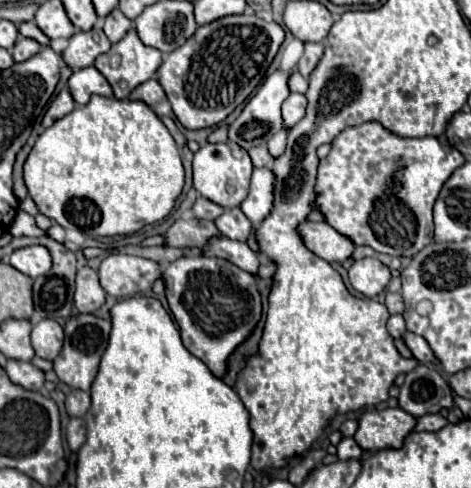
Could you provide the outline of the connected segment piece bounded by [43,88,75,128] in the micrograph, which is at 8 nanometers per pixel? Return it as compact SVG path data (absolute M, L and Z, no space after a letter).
M63 88L63 90L57 94L57 98L51 102L51 106L47 108L47 112L45 112L45 116L43 116L43 128L49 128L55 120L67 116L73 108L75 108L73 96L71 96L71 92L69 92L67 88Z

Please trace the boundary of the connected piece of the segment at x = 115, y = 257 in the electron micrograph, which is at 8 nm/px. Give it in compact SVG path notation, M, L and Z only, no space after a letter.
M111 254L99 266L101 286L115 298L147 294L157 278L161 278L161 266L139 256Z

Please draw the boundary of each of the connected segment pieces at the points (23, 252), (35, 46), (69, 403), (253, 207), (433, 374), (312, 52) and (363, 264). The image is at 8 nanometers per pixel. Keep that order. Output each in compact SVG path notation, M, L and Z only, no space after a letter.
M25 246L11 254L11 266L31 278L47 276L51 268L51 256L43 246Z
M21 36L21 38L15 42L15 48L13 48L11 56L13 56L13 60L15 60L15 62L23 62L23 60L29 60L31 56L35 56L39 50L41 50L39 42L35 42L35 40L31 40L31 38L23 38L23 36Z
M73 390L65 400L65 408L67 408L69 416L79 416L81 418L89 410L89 406L91 406L91 396L83 390Z
M255 168L251 176L251 190L249 196L241 202L243 214L253 222L257 228L273 210L273 186L275 174L269 168Z
M423 364L415 366L401 386L399 408L413 414L415 418L425 414L439 414L443 408L451 410L455 406L453 392L443 376L435 368Z
M307 42L307 44L305 44L305 52L303 52L303 56L301 56L299 64L297 64L299 74L307 78L307 76L315 70L315 66L319 64L321 56L323 56L323 44L313 44L313 42Z
M363 258L355 260L349 268L349 282L351 286L367 298L377 296L387 288L391 280L391 272L383 266L377 258Z

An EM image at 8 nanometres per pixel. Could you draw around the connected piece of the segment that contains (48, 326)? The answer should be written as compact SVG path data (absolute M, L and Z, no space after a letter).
M41 320L33 326L31 346L39 358L55 360L63 348L63 328L55 320Z

